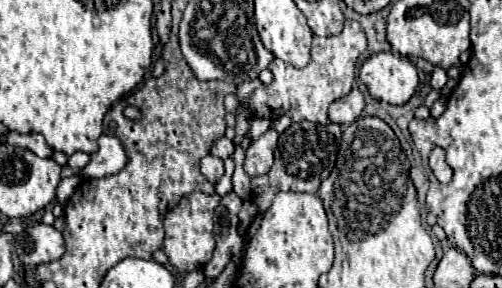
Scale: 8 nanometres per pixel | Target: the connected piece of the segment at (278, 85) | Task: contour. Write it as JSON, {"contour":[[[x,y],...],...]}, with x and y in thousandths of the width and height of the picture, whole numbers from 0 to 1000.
{"contour":[[[687,66],[683,108],[675,122],[663,122],[663,128],[627,122],[620,219],[612,233],[592,240],[564,219],[560,205],[544,205],[536,219],[536,240],[548,260],[544,288],[520,309],[504,309],[504,323],[492,344],[484,344],[476,372],[524,413],[552,413],[556,399],[576,399],[588,427],[620,420],[620,427],[647,434],[655,420],[651,372],[667,344],[687,337],[699,316],[699,295],[707,281],[707,219],[727,170],[731,170],[731,135],[719,87],[703,66]]]}

